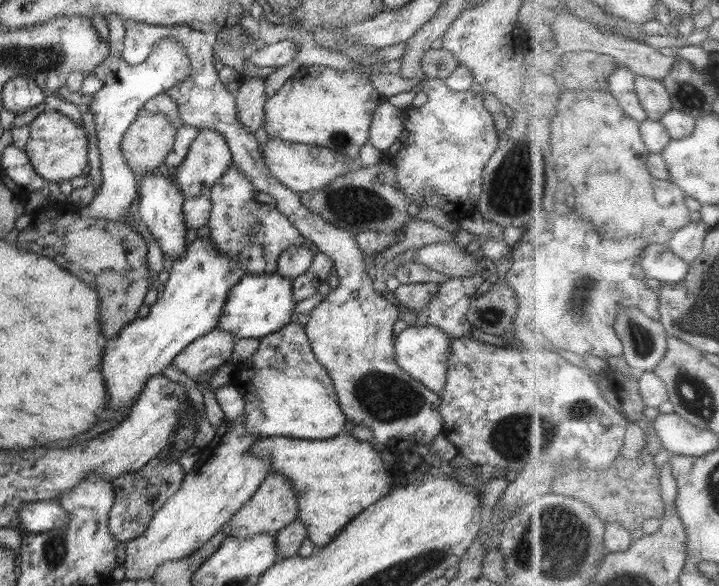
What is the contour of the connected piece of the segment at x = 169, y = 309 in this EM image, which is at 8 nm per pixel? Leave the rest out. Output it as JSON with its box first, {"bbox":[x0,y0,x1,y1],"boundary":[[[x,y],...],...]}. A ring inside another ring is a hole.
{"bbox":[100,236,246,418],"boundary":[[[209,236],[197,237],[188,244],[185,253],[170,268],[168,281],[161,285],[160,294],[154,304],[149,306],[148,315],[142,319],[136,317],[130,324],[124,326],[113,339],[106,341],[100,372],[102,372],[102,376],[106,376],[104,382],[106,382],[106,392],[108,392],[108,408],[102,418],[114,416],[122,408],[134,405],[150,377],[162,375],[166,366],[175,361],[176,356],[192,341],[217,328],[218,319],[223,315],[222,309],[227,302],[228,291],[244,275],[246,274],[239,262],[231,260],[225,252],[218,252],[213,247]]]}

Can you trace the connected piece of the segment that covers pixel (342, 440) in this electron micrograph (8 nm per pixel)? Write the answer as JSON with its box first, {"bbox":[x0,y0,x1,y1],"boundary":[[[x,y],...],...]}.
{"bbox":[249,435,392,547],"boundary":[[[339,435],[327,440],[262,437],[249,452],[269,460],[269,470],[283,474],[296,490],[298,519],[307,527],[307,538],[323,547],[360,512],[372,507],[392,490],[391,467],[384,464],[373,444]]]}

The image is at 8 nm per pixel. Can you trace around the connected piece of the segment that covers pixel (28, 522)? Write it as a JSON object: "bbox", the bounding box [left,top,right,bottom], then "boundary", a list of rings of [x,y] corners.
{"bbox":[18,500,68,534],"boundary":[[[55,500],[32,502],[18,512],[20,530],[36,534],[64,526],[67,516],[68,513]]]}

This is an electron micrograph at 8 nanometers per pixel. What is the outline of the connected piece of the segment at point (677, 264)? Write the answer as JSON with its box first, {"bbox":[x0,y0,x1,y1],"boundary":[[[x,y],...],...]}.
{"bbox":[643,243,692,283],"boundary":[[[654,243],[643,252],[643,267],[649,278],[662,283],[674,283],[686,280],[691,272],[692,264],[674,252],[669,243]]]}

